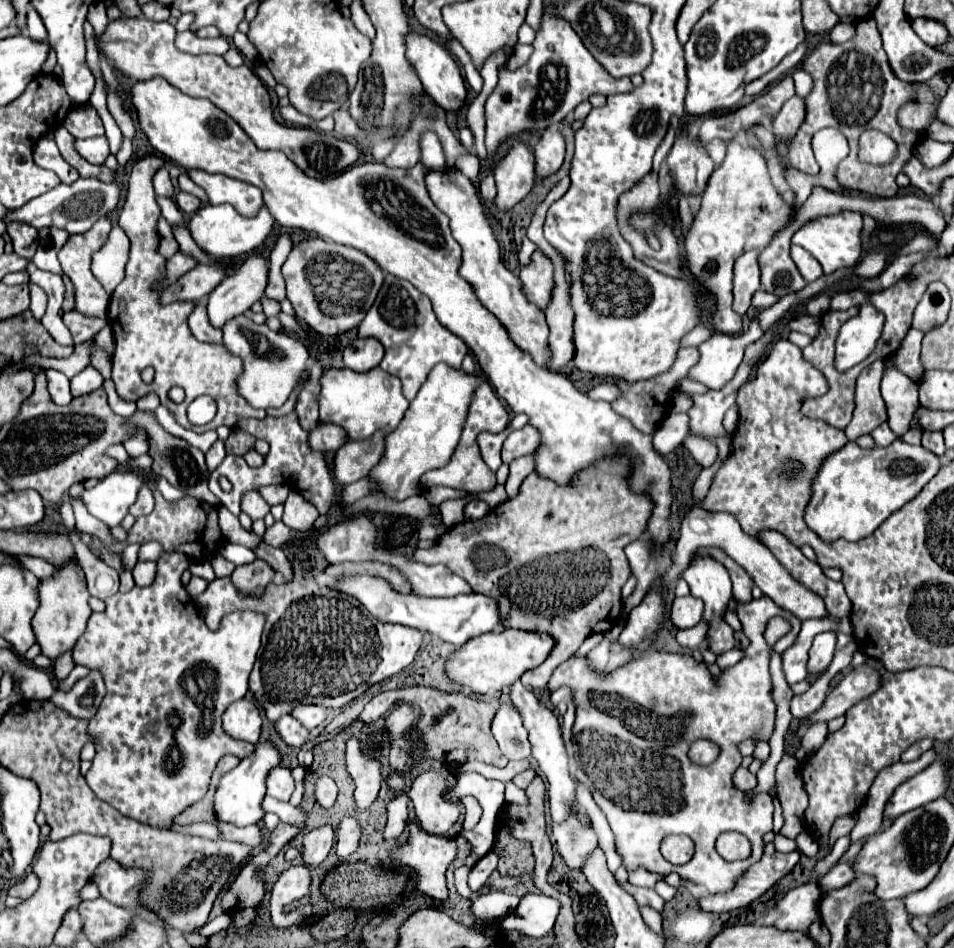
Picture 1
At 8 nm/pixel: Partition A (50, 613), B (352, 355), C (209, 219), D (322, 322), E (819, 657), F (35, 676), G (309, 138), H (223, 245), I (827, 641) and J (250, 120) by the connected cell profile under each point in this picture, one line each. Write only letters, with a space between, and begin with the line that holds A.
A
B
C H
D
E I
F
G J

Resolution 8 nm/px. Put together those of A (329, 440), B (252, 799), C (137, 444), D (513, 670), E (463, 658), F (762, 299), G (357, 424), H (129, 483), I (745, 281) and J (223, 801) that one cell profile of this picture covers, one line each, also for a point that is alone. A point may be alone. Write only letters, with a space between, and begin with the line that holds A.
A
B J
C
D E
F
G
H
I

